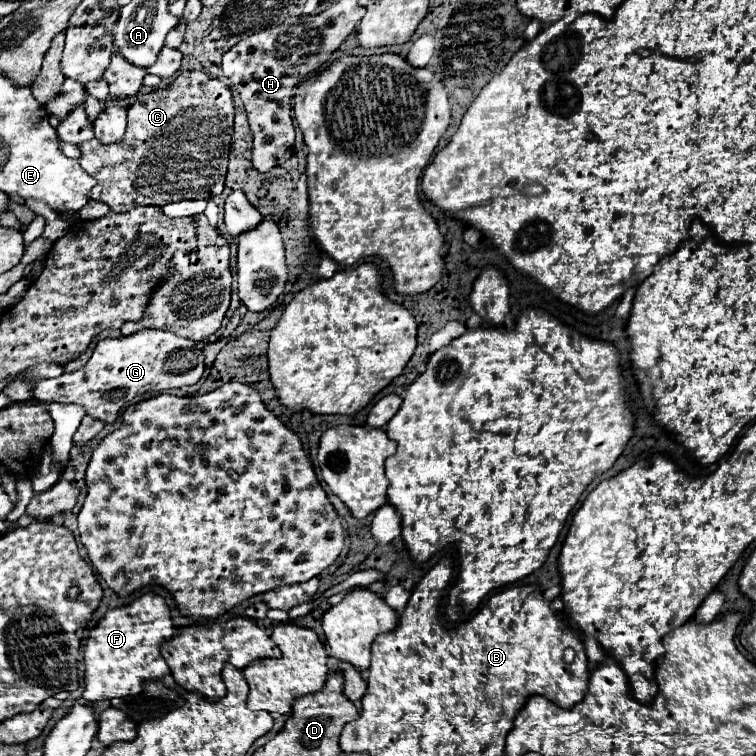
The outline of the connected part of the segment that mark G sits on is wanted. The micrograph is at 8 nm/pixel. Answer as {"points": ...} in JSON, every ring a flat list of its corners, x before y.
{"points":[[138,330,130,336,104,338,96,344,92,358,76,372,42,380,34,388,38,402,80,404,86,412,106,424,116,422,120,412,134,400,148,400,172,388,192,386,202,378,204,354,196,342,168,330]]}

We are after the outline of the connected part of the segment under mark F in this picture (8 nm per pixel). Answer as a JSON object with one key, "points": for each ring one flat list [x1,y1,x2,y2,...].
{"points":[[144,594,130,606,106,612,100,624,90,630,90,638,84,648,86,674,82,696,90,702,136,696,144,690,144,682,162,680,166,674,170,674,170,668,160,656,160,646,174,638,174,634,176,628,172,624,170,610,156,594]]}

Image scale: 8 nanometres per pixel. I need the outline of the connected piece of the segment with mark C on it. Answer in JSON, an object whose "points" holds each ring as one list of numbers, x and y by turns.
{"points":[[184,72,176,76,172,86,164,90,140,96,128,108,126,134,116,144,102,144,100,140,82,142,80,166,96,178,96,186,90,192,90,200,104,202,114,212,128,212,136,206,164,206,176,200,198,200,214,198,224,190,224,180,228,172,230,140,234,130,234,100,232,92,220,80,210,78,204,72]]}

